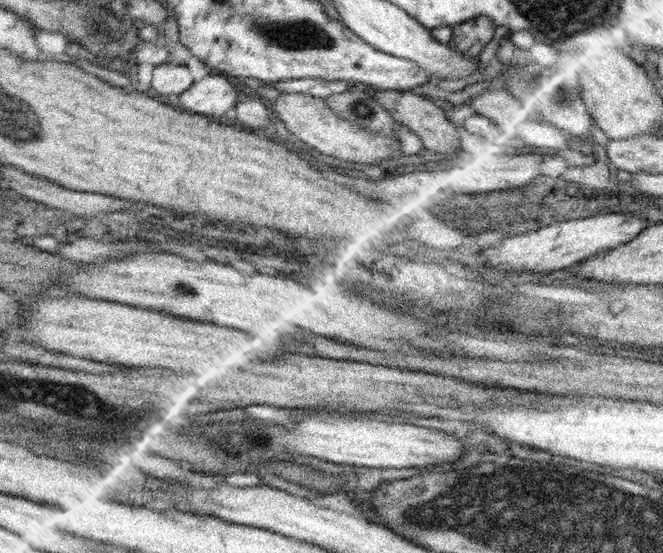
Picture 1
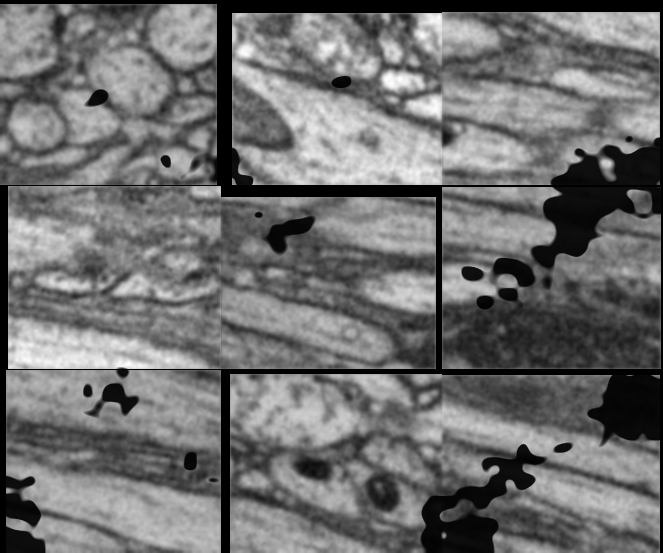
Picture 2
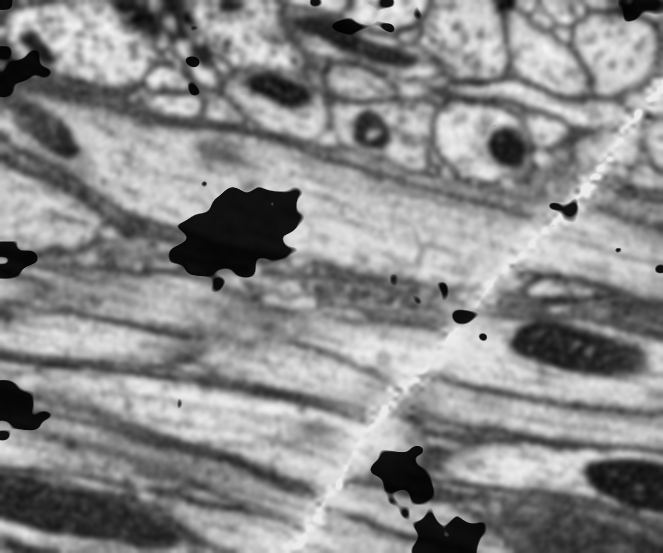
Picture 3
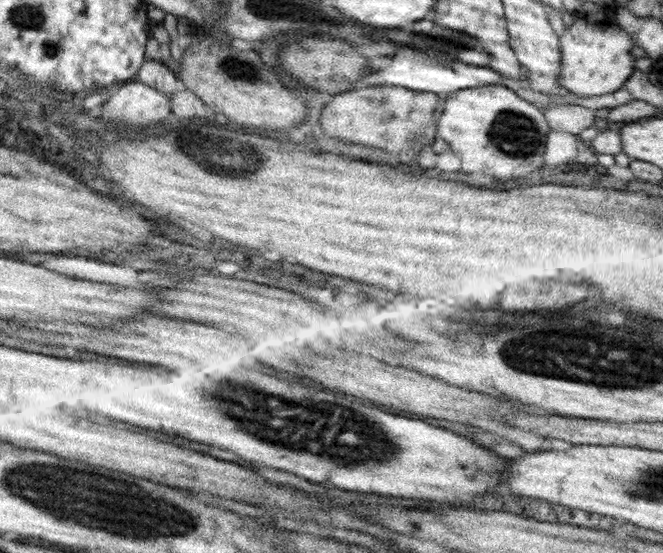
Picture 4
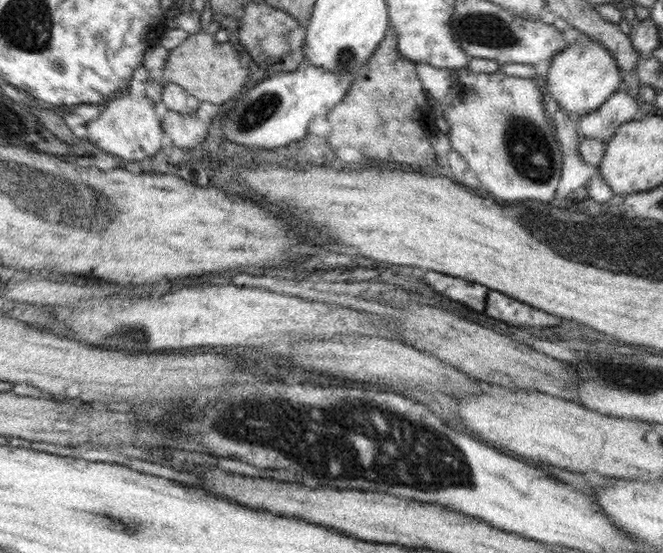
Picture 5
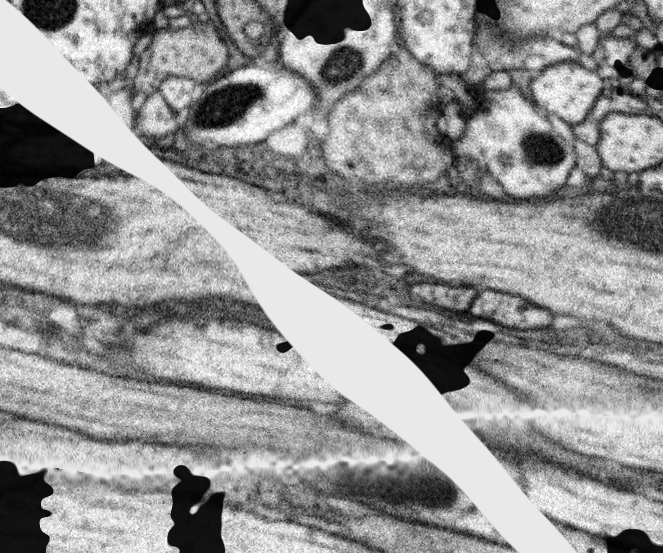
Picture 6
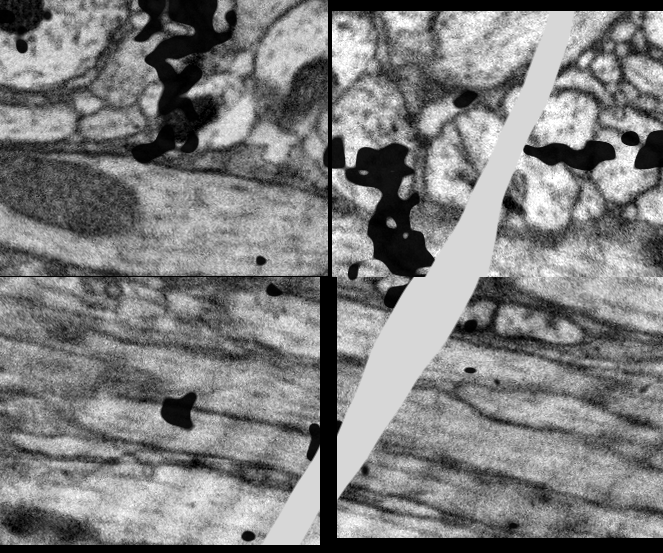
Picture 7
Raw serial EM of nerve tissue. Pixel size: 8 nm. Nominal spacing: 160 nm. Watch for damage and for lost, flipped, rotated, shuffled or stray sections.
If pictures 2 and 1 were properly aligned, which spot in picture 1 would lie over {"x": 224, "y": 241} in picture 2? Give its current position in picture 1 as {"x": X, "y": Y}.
{"x": 246, "y": 405}

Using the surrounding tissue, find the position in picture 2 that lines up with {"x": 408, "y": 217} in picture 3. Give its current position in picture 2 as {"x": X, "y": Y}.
{"x": 199, "y": 394}

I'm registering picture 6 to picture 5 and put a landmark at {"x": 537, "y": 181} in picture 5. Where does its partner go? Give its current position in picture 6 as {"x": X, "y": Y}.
{"x": 546, "y": 166}

